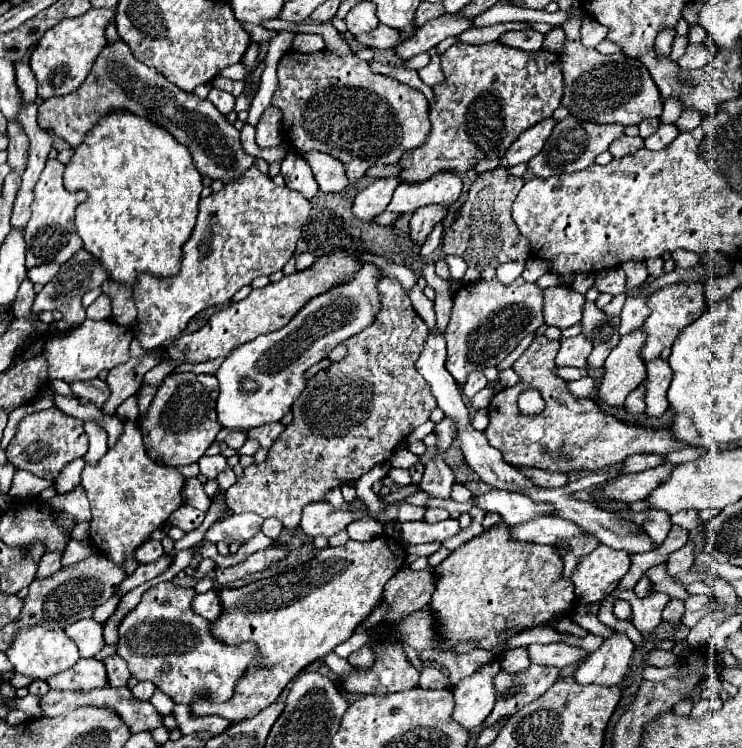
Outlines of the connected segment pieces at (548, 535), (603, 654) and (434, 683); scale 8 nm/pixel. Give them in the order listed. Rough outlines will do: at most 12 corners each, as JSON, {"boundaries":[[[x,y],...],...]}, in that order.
{"boundaries":[[[554,515],[510,527],[512,541],[552,545],[584,535]],[[606,639],[580,663],[582,685],[618,685],[626,675],[632,641]],[[423,669],[419,687],[445,689],[451,684],[439,669]]]}

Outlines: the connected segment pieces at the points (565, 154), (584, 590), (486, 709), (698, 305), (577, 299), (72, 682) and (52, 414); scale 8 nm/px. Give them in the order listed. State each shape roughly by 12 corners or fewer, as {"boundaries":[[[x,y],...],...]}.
{"boundaries":[[[566,117],[528,161],[534,177],[582,171],[622,125]],[[598,545],[574,569],[580,603],[604,599],[628,573],[630,557]],[[484,665],[452,687],[452,719],[472,731],[494,707],[492,677]],[[704,283],[650,295],[644,361],[704,313]],[[566,285],[546,289],[544,323],[572,327],[584,297]],[[80,659],[46,679],[52,689],[106,687],[102,661]],[[26,415],[6,447],[16,469],[54,479],[88,451],[84,421]]]}

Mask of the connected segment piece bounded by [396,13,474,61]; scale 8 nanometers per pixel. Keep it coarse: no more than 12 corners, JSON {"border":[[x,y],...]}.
{"border":[[444,15],[398,45],[402,61],[474,27],[472,17]]}

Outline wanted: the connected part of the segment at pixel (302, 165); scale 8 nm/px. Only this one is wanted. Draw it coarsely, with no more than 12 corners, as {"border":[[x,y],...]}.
{"border":[[298,153],[282,161],[286,187],[312,199],[318,183]]}

